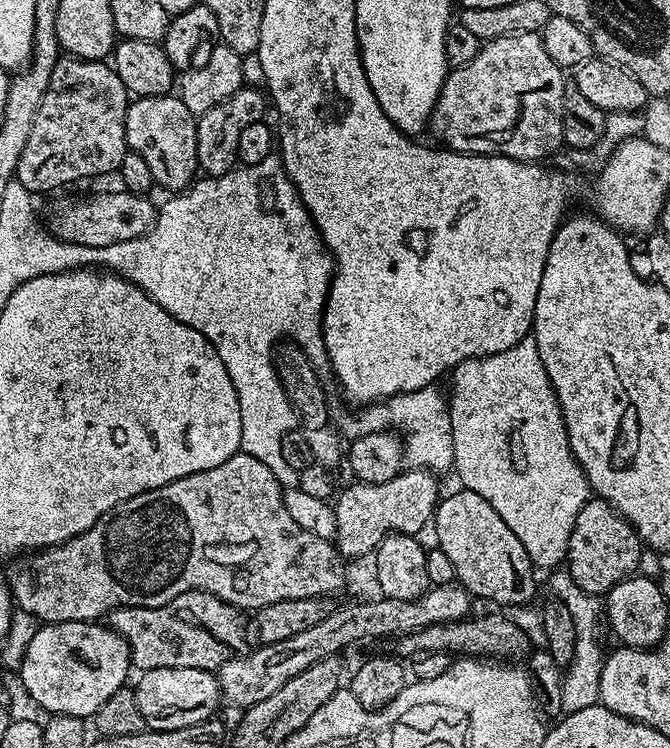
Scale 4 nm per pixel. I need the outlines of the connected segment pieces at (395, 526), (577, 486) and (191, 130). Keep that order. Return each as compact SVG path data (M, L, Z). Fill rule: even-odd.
M420 466L401 470L390 482L361 484L352 482L348 489L341 491L334 500L336 513L335 541L345 557L364 556L375 553L376 548L391 532L415 534L422 526L433 523L436 505L442 491L436 485L431 471Z
M524 340L517 344L515 348L502 350L498 354L476 356L472 360L463 360L458 367L452 369L450 379L452 379L453 384L452 400L450 396L450 403L448 404L448 413L452 423L452 458L454 472L460 475L460 480L464 483L461 485L467 491L486 498L486 502L490 502L490 506L494 506L494 510L498 510L498 518L502 518L502 522L506 522L506 526L510 526L510 530L514 530L514 534L518 534L518 542L522 542L522 546L526 546L526 554L532 559L533 565L563 565L568 555L570 534L574 530L574 518L578 518L578 510L582 510L584 503L590 499L590 485L583 465L573 452L573 445L569 439L569 429L565 424L559 398L556 396L555 389L552 388L546 366L540 364L539 356L534 354L533 343Z
M176 94L141 96L129 103L128 113L126 114L128 147L135 150L142 158L146 158L146 166L150 166L150 174L157 185L165 184L166 187L172 188L168 190L180 190L193 179L192 168L194 172L197 167L196 121L197 117L192 116L190 110L186 110L186 106L181 102L179 95Z

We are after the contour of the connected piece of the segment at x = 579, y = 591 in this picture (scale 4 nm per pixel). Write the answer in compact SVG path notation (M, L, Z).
M556 570L550 580L550 586L556 594L555 599L566 606L570 612L571 622L574 623L575 644L574 658L568 665L561 681L560 693L562 702L560 709L563 713L576 713L578 710L588 709L599 703L601 666L603 664L604 649L598 642L598 632L602 622L598 620L598 610L602 608L601 599L593 592L586 591L566 570Z

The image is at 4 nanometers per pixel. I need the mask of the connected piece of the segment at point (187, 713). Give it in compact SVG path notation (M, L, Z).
M155 668L143 673L141 680L134 684L138 708L142 712L147 727L153 732L178 730L182 726L194 726L203 720L211 720L217 715L216 707L222 704L222 685L212 672L197 668Z

